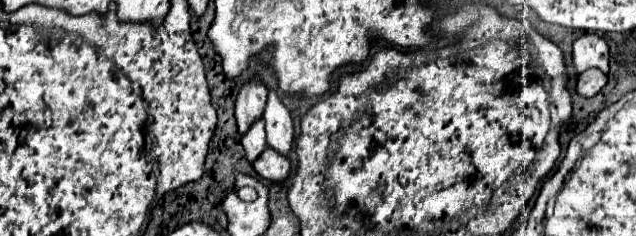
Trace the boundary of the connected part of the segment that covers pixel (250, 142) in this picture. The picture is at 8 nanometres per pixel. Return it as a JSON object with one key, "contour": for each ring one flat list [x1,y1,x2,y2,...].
{"contour":[[258,120,256,124,252,124,252,128,248,130,248,134,242,136,242,146,246,150,248,162,254,164,256,158,260,158,260,154,268,148,266,134,264,134,264,120]]}

